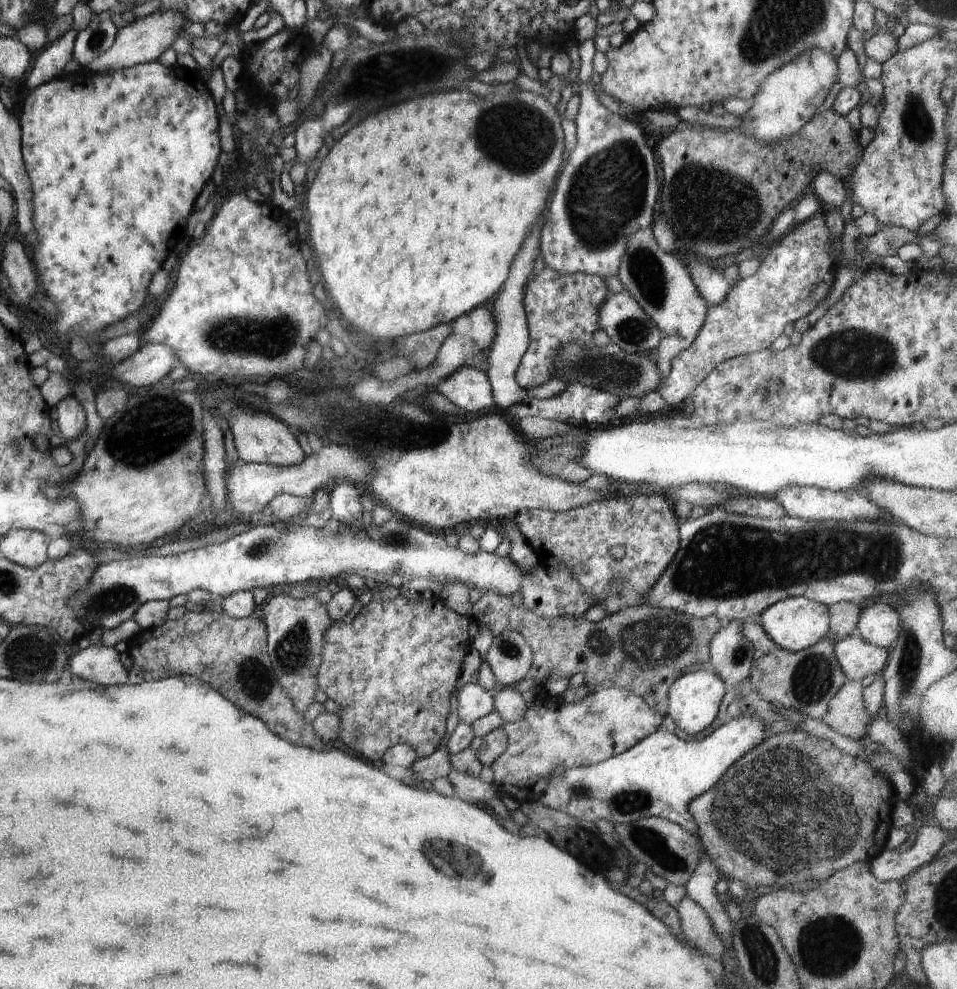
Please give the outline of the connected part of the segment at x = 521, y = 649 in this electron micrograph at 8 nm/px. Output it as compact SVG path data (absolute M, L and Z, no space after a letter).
M516 631L496 635L486 656L499 687L510 688L520 683L533 664L533 650Z

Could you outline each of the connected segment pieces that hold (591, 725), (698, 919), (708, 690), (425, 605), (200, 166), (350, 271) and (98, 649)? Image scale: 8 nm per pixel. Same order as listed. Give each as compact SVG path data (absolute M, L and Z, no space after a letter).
M610 687L597 693L590 693L574 704L563 702L562 696L549 696L545 688L539 688L535 699L528 704L529 709L522 720L503 723L501 726L508 735L509 743L506 752L491 764L494 773L493 784L498 788L499 794L511 796L520 803L540 800L552 772L558 766L562 765L568 770L577 766L593 765L623 753L637 745L647 735L658 731L664 718L660 713L655 713L644 698L638 696L636 692L622 687Z
M688 896L680 901L676 910L688 942L715 961L724 960L726 950L719 936L715 934L706 911Z
M709 667L688 670L686 674L678 677L670 687L667 715L672 718L678 728L681 728L690 736L696 736L714 722L722 698L727 691L725 682Z
M427 594L420 600L408 600L398 596L388 602L371 601L361 608L360 614L350 620L350 622L332 622L325 634L325 645L323 646L322 664L319 666L317 674L317 685L319 690L325 692L329 698L344 706L344 710L338 714L341 720L341 731L339 738L348 744L348 750L355 752L371 763L380 764L381 756L398 743L410 745L418 754L418 758L429 757L439 746L444 733L446 732L446 719L450 708L450 696L456 688L456 682L460 676L460 666L466 654L470 652L470 636L468 635L468 625L472 619L466 615L460 615L452 609L447 608L444 600L440 596Z
M158 61L142 63L111 73L94 74L80 69L71 74L62 74L58 78L32 89L22 107L19 125L21 126L21 153L33 190L33 225L38 230L38 246L34 250L36 270L40 274L40 282L50 294L60 314L51 327L69 340L72 336L90 336L99 330L114 324L128 314L136 312L148 295L148 286L152 276L180 242L182 234L186 234L186 222L192 214L194 202L200 196L206 182L211 180L214 168L220 156L219 116L216 116L217 104L208 90L207 83L200 78L197 70L186 69L178 64L166 67Z
M448 90L448 92L442 92L442 94L426 94L426 96L420 96L420 98L412 98L408 102L400 102L400 104L394 104L390 108L384 108L368 118L364 118L360 124L356 124L348 134L344 134L330 150L330 154L326 156L324 164L320 166L318 170L318 176L316 180L312 182L312 186L309 186L308 192L306 192L306 210L308 210L308 226L310 226L310 238L312 238L312 244L316 248L316 254L318 254L318 262L320 262L320 274L326 282L326 288L328 292L332 294L334 302L336 302L336 308L340 312L340 318L350 328L356 329L360 332L364 332L367 337L373 340L379 338L391 338L394 341L395 338L402 339L408 335L414 333L420 333L426 331L436 325L442 325L444 323L452 323L458 317L468 314L479 306L486 304L488 301L493 301L496 297L496 293L500 292L506 279L509 277L511 271L511 264L517 257L518 252L522 248L524 241L527 239L529 232L539 222L539 219L544 212L544 208L548 205L551 192L554 189L556 176L560 172L560 166L562 166L562 154L564 150L564 133L562 131L562 124L560 116L556 111L556 107L547 99L548 96L538 93L532 93L531 91L512 91L508 94L493 95L490 96L474 96L466 90Z
M101 642L90 645L85 649L79 649L77 654L70 658L69 665L73 675L104 686L124 685L128 678L128 671L122 665L121 654L114 647L104 646Z

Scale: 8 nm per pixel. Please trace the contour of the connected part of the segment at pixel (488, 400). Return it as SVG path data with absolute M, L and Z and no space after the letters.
M468 365L443 378L436 389L466 412L491 411L500 407L494 400L488 375Z

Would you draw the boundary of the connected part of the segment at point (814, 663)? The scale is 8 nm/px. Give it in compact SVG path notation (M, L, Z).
M743 623L743 635L753 644L749 689L772 705L800 711L806 719L821 719L827 713L832 697L847 682L834 650L836 638L828 635L806 650L791 653L780 648L766 634L761 624Z

